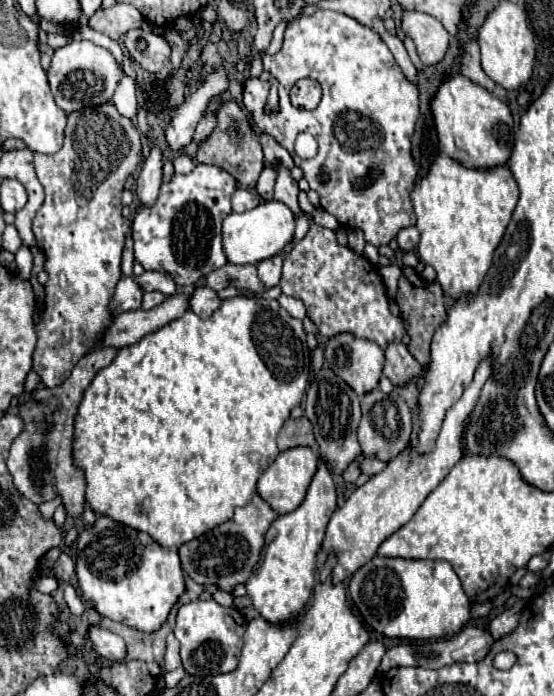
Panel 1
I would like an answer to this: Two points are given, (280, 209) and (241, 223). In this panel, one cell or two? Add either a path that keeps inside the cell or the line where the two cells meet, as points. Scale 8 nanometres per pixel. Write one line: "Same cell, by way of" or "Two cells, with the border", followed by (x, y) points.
Same cell, by way of (275, 217)

